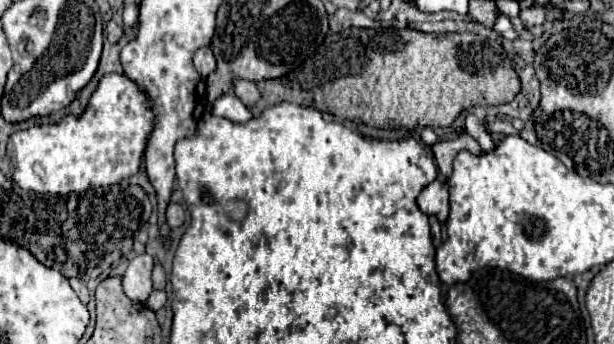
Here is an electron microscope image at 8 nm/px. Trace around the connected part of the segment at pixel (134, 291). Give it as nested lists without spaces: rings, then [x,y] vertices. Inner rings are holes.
[[[140,254],[134,256],[122,274],[122,286],[124,294],[134,300],[134,302],[146,302],[150,292],[152,292],[152,256],[150,254]]]

